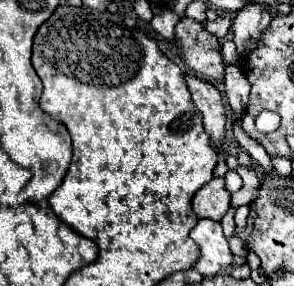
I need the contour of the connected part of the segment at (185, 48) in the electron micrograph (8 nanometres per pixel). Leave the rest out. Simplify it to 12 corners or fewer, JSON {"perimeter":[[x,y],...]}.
{"perimeter":[[203,22],[175,26],[185,64],[203,78],[223,78],[225,64]]}

